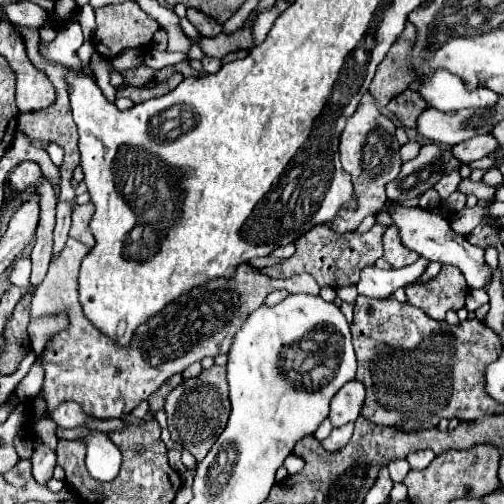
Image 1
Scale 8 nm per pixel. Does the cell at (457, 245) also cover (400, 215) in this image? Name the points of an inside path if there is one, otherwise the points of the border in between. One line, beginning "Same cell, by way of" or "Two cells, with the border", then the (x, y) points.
Same cell, by way of (454, 247), (424, 245), (421, 229)

